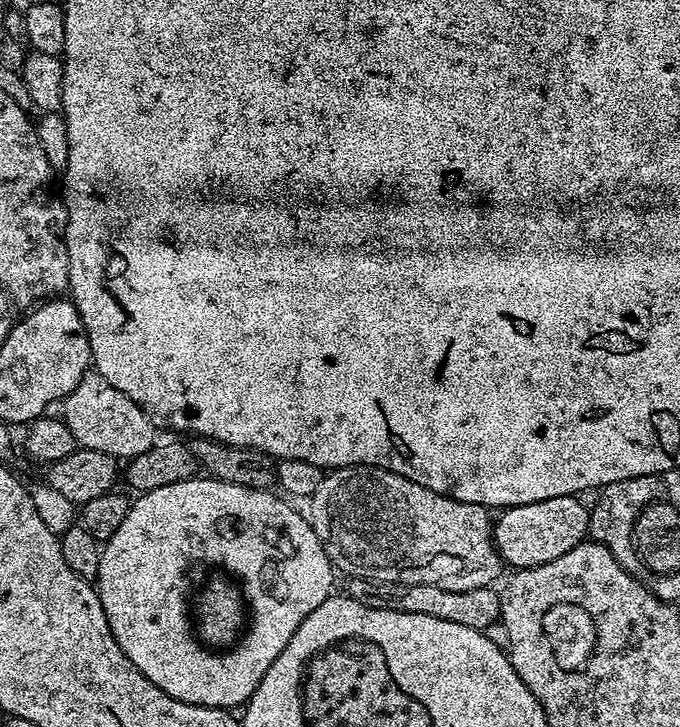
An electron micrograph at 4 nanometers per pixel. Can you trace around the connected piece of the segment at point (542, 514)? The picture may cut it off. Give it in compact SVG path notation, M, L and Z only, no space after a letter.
M563 496L503 509L494 520L494 539L501 561L505 565L512 564L513 569L533 568L554 562L554 558L562 558L566 550L574 550L574 546L578 546L589 535L589 509L586 504L584 508L580 500L583 499Z

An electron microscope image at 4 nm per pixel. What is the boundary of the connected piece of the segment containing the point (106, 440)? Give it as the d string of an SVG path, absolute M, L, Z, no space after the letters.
M95 370L85 373L73 392L64 397L62 406L64 406L64 413L62 413L64 424L70 426L70 432L74 434L79 447L98 450L102 454L110 454L127 462L138 454L146 454L146 450L150 450L158 443L158 436L156 436L158 428L153 417L144 412L139 404L126 398L126 394L122 394L122 390L114 390L114 386L110 386L110 382L106 382L106 378L102 378Z

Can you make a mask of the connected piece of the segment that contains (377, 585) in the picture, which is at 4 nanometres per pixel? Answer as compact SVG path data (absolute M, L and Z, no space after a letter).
M357 576L351 577L347 583L347 596L354 598L354 602L362 602L362 606L378 610L426 614L430 618L442 618L442 622L458 622L458 626L481 630L500 620L500 592L492 586L474 590L442 590L442 586L433 584L391 584Z

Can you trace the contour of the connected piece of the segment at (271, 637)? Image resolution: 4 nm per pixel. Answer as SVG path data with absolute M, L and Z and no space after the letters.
M193 478L174 482L170 486L158 486L158 490L150 490L137 495L131 501L129 512L122 524L118 526L112 537L103 541L98 562L98 574L94 587L102 602L102 610L106 610L106 622L126 658L138 666L138 670L158 690L170 694L170 698L178 698L178 702L201 704L207 708L223 708L236 710L248 703L248 700L258 690L258 682L274 666L274 658L286 650L286 642L294 638L294 630L302 626L302 622L322 602L333 595L332 576L334 569L322 542L318 542L318 534L308 524L307 515L296 508L291 508L289 501L283 495L267 488L251 488L240 486L234 482L222 482L211 478Z

